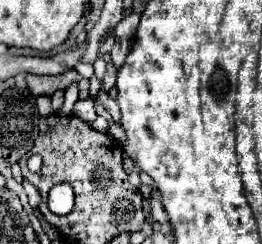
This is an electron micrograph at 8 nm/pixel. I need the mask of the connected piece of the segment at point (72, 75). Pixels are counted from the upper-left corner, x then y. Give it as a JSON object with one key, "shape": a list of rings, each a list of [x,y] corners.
{"shape":[[[70,69],[62,75],[54,75],[54,77],[48,77],[48,75],[26,75],[26,83],[28,83],[28,89],[38,97],[38,95],[52,95],[56,89],[66,89],[68,85],[76,83],[78,81],[78,71],[76,69]]]}

